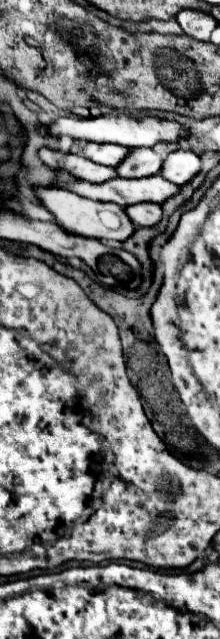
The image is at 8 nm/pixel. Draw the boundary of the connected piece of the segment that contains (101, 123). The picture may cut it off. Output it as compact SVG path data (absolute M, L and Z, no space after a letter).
M108 115L108 117L62 117L56 123L52 123L52 127L48 129L52 131L52 135L62 137L62 135L70 135L72 139L78 141L94 141L94 143L120 143L120 145L128 145L128 147L154 147L156 143L176 143L182 141L184 129L174 123L174 121L162 121L156 117L146 117L142 121L136 121L128 115Z

